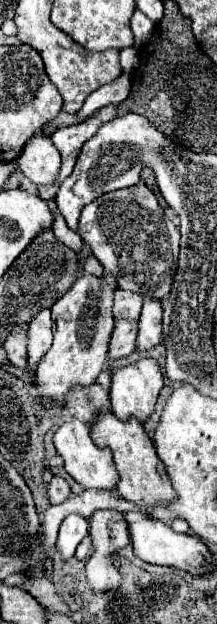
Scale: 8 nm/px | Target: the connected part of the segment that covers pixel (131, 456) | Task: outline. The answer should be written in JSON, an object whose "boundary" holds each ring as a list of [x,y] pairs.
{"boundary":[[[102,410],[96,414],[94,422],[90,424],[90,438],[96,446],[106,446],[112,450],[114,466],[120,476],[116,490],[122,498],[132,500],[142,506],[154,506],[154,504],[166,504],[174,500],[174,490],[170,486],[168,476],[164,474],[162,460],[156,454],[156,448],[148,434],[144,432],[142,424],[136,418],[120,420],[112,410]]]}

